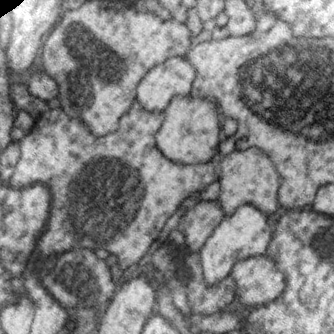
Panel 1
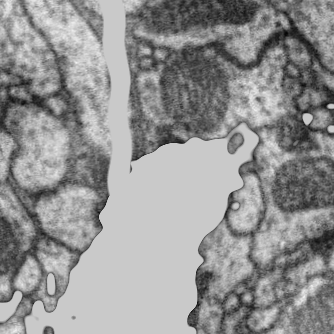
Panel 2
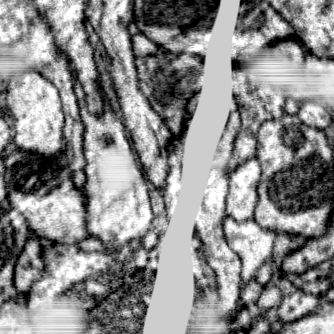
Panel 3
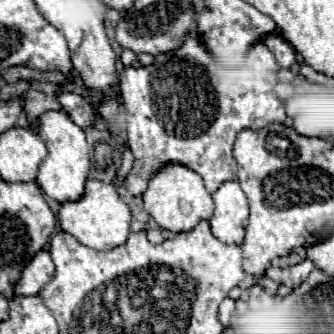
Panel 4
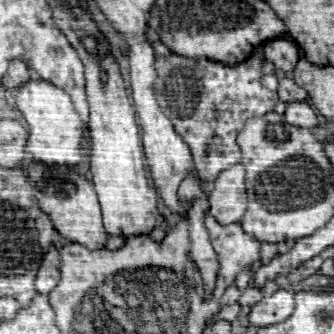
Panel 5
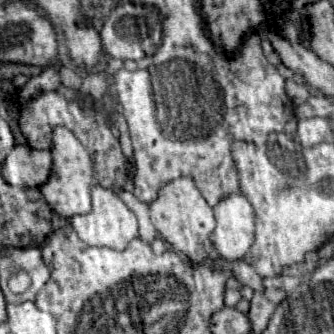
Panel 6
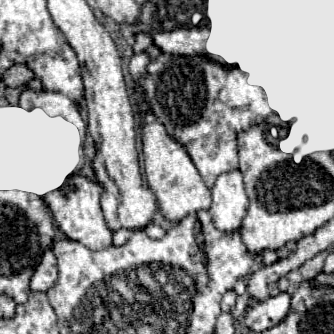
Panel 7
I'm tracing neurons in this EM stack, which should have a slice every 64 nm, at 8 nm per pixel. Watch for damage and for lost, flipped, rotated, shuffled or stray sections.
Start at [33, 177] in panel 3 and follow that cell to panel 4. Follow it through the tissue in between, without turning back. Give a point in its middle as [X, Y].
[99, 220]

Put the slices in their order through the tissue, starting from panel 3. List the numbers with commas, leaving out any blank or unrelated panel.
3, 5, 7, 2, 4, 1, 6

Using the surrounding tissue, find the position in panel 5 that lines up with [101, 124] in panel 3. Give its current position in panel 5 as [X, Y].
[115, 126]

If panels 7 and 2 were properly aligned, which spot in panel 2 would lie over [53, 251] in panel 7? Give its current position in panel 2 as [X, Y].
[37, 254]

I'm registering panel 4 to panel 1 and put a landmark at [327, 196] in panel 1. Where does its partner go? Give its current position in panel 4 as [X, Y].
[40, 268]

